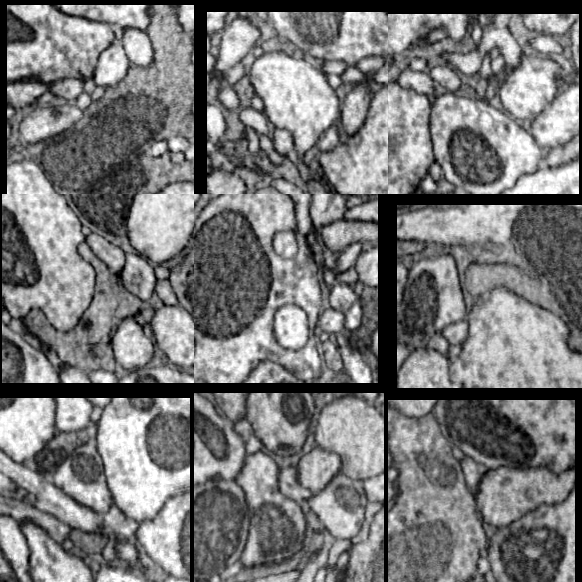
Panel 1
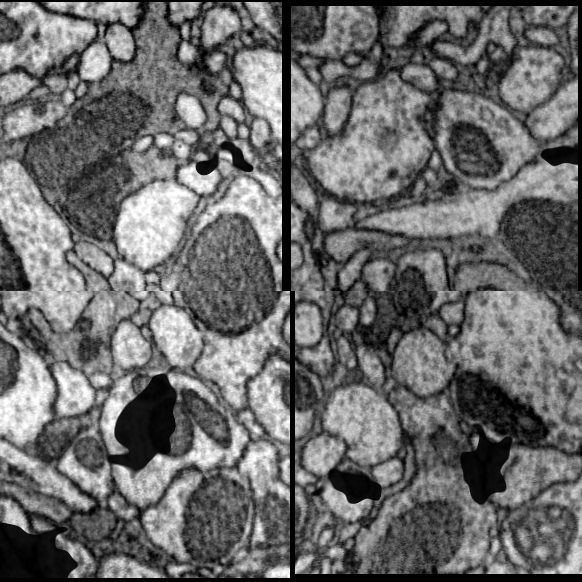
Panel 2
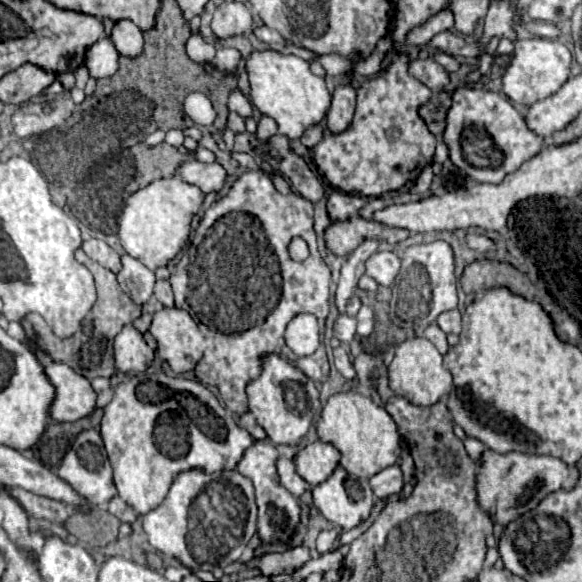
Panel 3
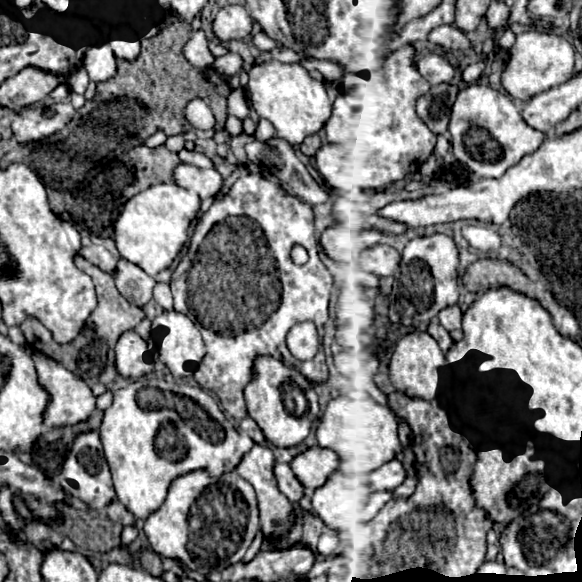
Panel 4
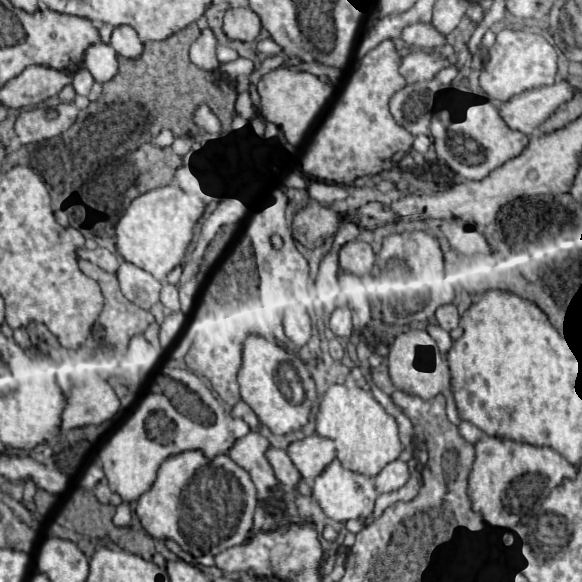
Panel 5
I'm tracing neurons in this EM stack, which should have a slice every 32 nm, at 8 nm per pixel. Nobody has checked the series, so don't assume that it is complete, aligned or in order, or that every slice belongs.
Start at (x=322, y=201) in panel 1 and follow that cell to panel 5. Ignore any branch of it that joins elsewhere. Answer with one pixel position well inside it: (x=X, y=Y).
(x=325, y=193)

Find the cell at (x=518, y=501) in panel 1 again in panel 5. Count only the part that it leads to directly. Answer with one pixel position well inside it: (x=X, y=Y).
(x=510, y=479)

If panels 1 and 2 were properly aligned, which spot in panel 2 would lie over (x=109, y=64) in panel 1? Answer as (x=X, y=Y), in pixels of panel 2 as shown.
(x=94, y=62)

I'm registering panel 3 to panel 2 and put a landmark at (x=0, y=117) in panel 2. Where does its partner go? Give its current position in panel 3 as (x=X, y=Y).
(x=9, y=115)

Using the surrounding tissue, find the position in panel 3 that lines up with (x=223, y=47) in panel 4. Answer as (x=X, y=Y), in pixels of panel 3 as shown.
(x=223, y=42)

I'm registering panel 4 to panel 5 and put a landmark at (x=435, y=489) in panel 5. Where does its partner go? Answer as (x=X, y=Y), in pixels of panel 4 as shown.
(x=432, y=488)

